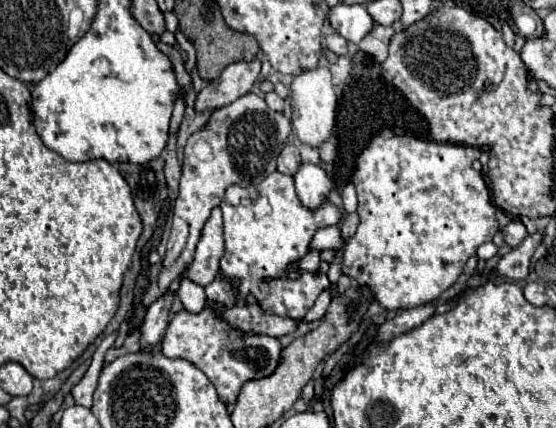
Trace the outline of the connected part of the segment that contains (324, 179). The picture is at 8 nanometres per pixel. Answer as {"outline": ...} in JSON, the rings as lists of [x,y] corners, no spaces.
{"outline":[[[302,163],[298,173],[294,175],[294,181],[298,199],[310,209],[322,205],[322,201],[328,199],[328,193],[332,189],[332,181],[326,175],[326,171],[320,165],[312,163]]]}

